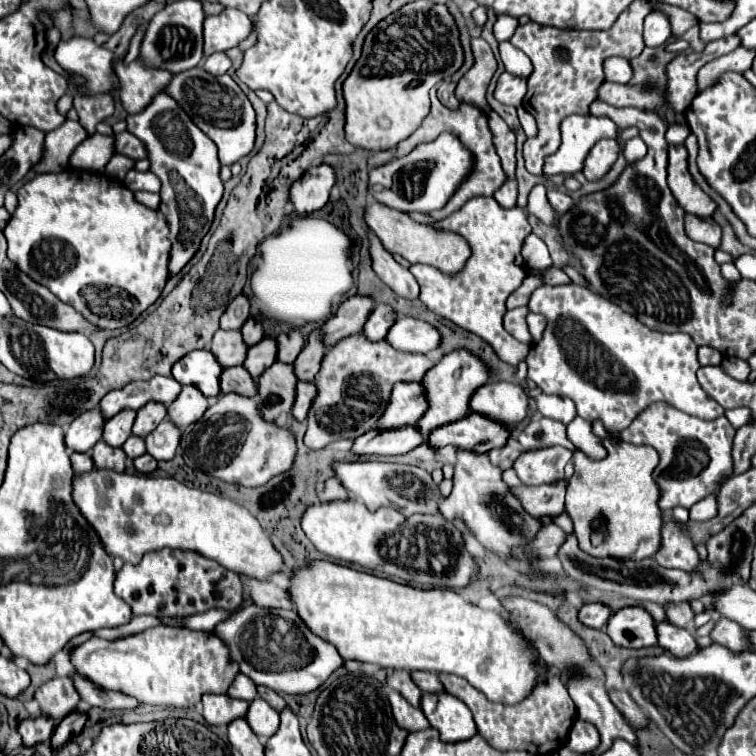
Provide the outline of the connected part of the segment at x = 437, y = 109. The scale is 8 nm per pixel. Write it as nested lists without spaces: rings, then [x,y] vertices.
[[[435,86],[430,90],[431,111],[429,115],[425,117],[423,125],[411,135],[407,137],[405,141],[401,141],[395,149],[395,157],[405,157],[409,151],[413,151],[417,145],[421,143],[429,143],[433,139],[437,139],[441,133],[453,133],[469,151],[473,151],[475,159],[473,159],[473,171],[469,173],[469,179],[465,179],[465,183],[461,183],[461,187],[453,193],[453,199],[449,199],[449,205],[441,207],[441,211],[429,211],[427,215],[435,217],[435,219],[443,219],[447,215],[451,215],[453,211],[457,211],[467,199],[471,197],[479,197],[479,195],[493,195],[507,179],[507,175],[503,173],[503,167],[499,163],[499,155],[495,153],[495,147],[493,147],[493,137],[491,137],[491,131],[489,131],[489,125],[487,125],[487,115],[477,107],[477,105],[467,105],[467,103],[461,103],[459,109],[449,109],[445,107],[437,97],[437,87]]]

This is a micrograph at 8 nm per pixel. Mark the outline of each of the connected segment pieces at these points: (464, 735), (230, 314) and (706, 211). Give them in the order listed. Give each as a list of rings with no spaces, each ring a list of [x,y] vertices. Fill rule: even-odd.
[[[425,693],[421,709],[443,741],[465,741],[477,735],[469,707],[449,693]]]
[[[241,293],[233,299],[233,303],[229,303],[227,311],[221,317],[221,329],[231,331],[231,329],[241,329],[243,323],[249,317],[249,301],[247,297]]]
[[[685,145],[669,147],[669,167],[667,167],[667,181],[673,197],[677,203],[693,215],[713,215],[717,205],[709,199],[707,193],[701,191],[701,187],[691,179],[687,171],[687,149]]]

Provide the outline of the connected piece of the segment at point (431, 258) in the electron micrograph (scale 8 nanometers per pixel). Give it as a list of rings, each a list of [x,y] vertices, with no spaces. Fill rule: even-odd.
[[[369,203],[365,207],[363,219],[365,219],[367,227],[381,239],[381,243],[385,243],[389,253],[399,253],[409,263],[427,263],[427,265],[433,265],[445,273],[457,273],[465,265],[465,259],[471,253],[469,245],[465,243],[463,237],[415,223],[409,219],[409,215],[395,211],[391,207],[385,207],[383,203]]]

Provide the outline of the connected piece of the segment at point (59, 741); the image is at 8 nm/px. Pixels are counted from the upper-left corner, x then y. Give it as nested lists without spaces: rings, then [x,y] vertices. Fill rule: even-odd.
[[[73,711],[69,717],[65,717],[65,719],[55,727],[51,745],[53,745],[55,749],[61,747],[61,745],[65,745],[71,737],[75,737],[75,735],[81,733],[81,729],[85,727],[85,721],[87,721],[87,715],[85,715],[85,713]]]

